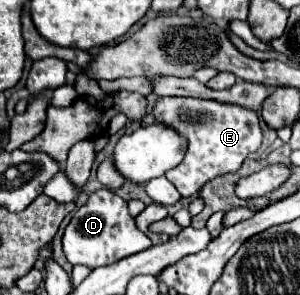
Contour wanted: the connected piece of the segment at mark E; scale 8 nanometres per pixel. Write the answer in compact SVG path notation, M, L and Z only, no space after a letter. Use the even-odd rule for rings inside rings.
M161 96L157 98L151 114L157 122L171 126L177 134L183 134L183 138L187 138L187 154L183 162L165 174L165 178L179 190L183 198L195 196L205 182L213 180L219 174L237 172L243 160L259 150L263 140L257 112L243 106L229 106L205 98Z

